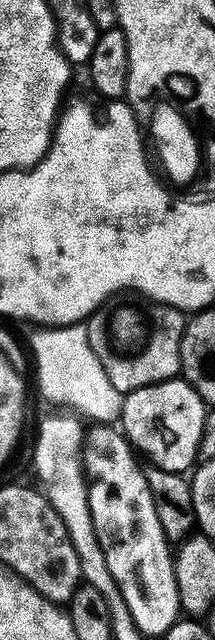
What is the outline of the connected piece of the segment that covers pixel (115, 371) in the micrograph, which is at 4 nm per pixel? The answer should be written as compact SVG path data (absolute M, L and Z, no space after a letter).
M148 300L143 304L145 306L136 302L120 302L117 306L105 304L86 319L90 348L94 348L98 364L102 364L106 376L110 376L110 384L122 395L167 382L180 374L185 315L163 302Z

